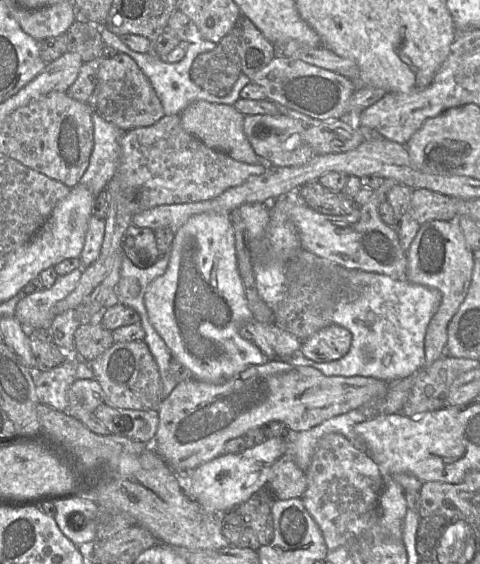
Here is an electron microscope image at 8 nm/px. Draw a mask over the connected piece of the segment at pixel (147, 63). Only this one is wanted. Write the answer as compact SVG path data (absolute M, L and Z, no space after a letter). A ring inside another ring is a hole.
M103 26L100 29L100 35L104 45L108 45L116 49L119 53L129 55L137 63L159 97L165 115L180 114L189 104L198 100L217 104L234 105L234 103L240 98L241 90L251 81L249 76L246 76L241 72L238 80L232 88L232 91L224 97L214 96L194 84L190 78L190 69L194 59L197 55L213 50L217 46L217 43L204 40L203 38L199 42L185 44L186 54L181 61L176 63L168 63L165 59L157 57L153 52L138 53L132 51L120 40L119 36L111 33Z

